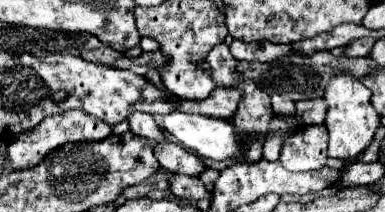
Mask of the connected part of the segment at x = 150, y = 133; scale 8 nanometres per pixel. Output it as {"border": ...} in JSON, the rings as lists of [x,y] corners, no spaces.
{"border":[[[133,112],[133,116],[129,116],[127,120],[131,124],[131,132],[133,134],[149,138],[149,140],[157,140],[157,142],[163,140],[163,132],[161,132],[161,128],[157,126],[157,122],[155,122],[155,118],[151,114]]]}

